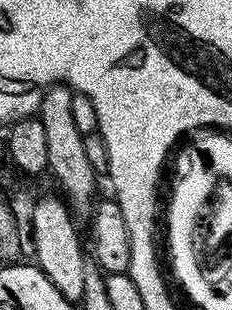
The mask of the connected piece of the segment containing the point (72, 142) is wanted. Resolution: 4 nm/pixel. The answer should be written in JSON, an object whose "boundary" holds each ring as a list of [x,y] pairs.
{"boundary":[[[68,84],[52,85],[41,95],[41,108],[39,116],[43,123],[43,131],[47,138],[47,163],[51,177],[61,184],[60,192],[67,202],[70,210],[88,210],[94,204],[93,192],[97,189],[99,175],[91,167],[87,154],[83,148],[85,134],[79,131],[71,115],[71,99],[74,92]]]}

